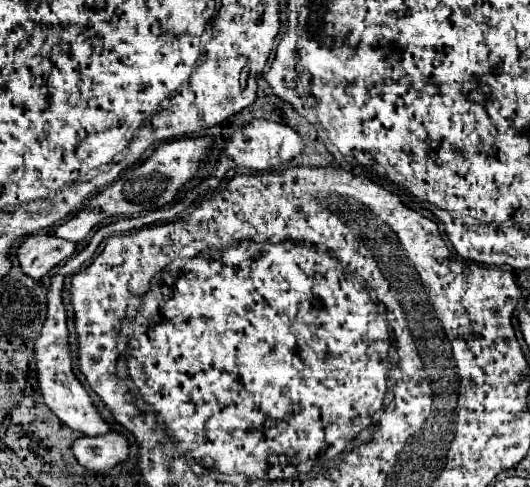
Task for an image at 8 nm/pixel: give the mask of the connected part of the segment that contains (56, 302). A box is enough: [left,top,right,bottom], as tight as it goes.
[36,219,136,435]

